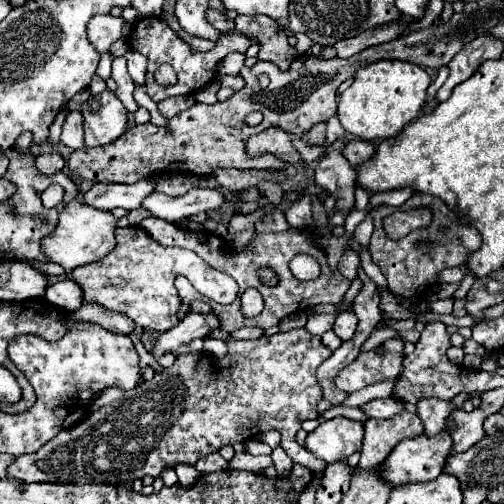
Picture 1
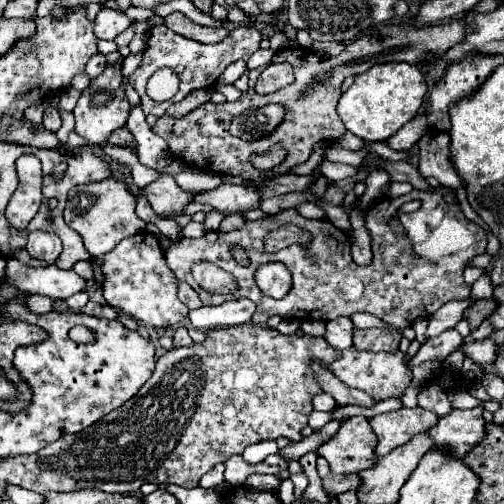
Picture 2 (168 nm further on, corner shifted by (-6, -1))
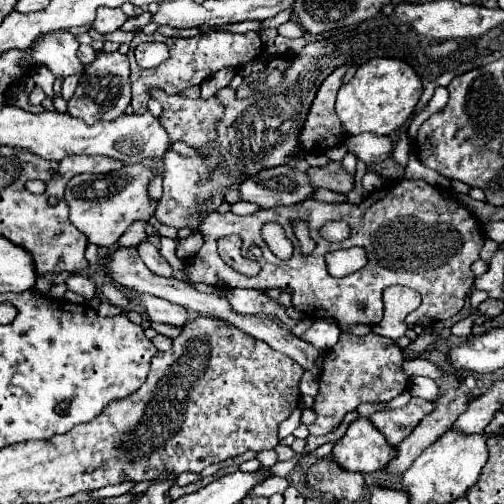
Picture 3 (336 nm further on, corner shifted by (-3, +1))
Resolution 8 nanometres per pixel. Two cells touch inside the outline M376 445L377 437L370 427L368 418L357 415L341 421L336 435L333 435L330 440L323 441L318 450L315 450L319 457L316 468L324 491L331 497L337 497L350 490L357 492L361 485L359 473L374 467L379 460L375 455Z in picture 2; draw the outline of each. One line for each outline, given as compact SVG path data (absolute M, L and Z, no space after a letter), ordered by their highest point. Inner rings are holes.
M357 415L341 421L336 435L323 441L315 452L326 459L334 474L359 474L378 462L376 445L368 418Z
M323 457L317 459L316 468L324 491L331 497L337 497L339 494L350 490L357 492L360 488L361 478L359 474L334 474Z

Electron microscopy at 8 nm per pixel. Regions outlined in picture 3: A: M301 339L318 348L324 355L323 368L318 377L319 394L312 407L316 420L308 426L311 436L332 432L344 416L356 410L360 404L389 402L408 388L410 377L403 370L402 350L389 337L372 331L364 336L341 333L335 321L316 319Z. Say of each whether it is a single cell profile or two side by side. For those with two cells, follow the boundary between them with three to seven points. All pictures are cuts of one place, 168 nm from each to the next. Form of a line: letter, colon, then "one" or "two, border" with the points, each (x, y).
A: two, border (341, 333), (334, 344), (323, 354)

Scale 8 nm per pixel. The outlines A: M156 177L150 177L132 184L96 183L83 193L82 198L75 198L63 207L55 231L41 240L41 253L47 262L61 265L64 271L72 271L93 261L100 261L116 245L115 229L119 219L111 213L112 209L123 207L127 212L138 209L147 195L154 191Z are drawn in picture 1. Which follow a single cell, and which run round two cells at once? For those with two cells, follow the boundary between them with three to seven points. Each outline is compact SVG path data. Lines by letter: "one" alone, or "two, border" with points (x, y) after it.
A: two, border (82, 198), (84, 202), (92, 206), (110, 211)

